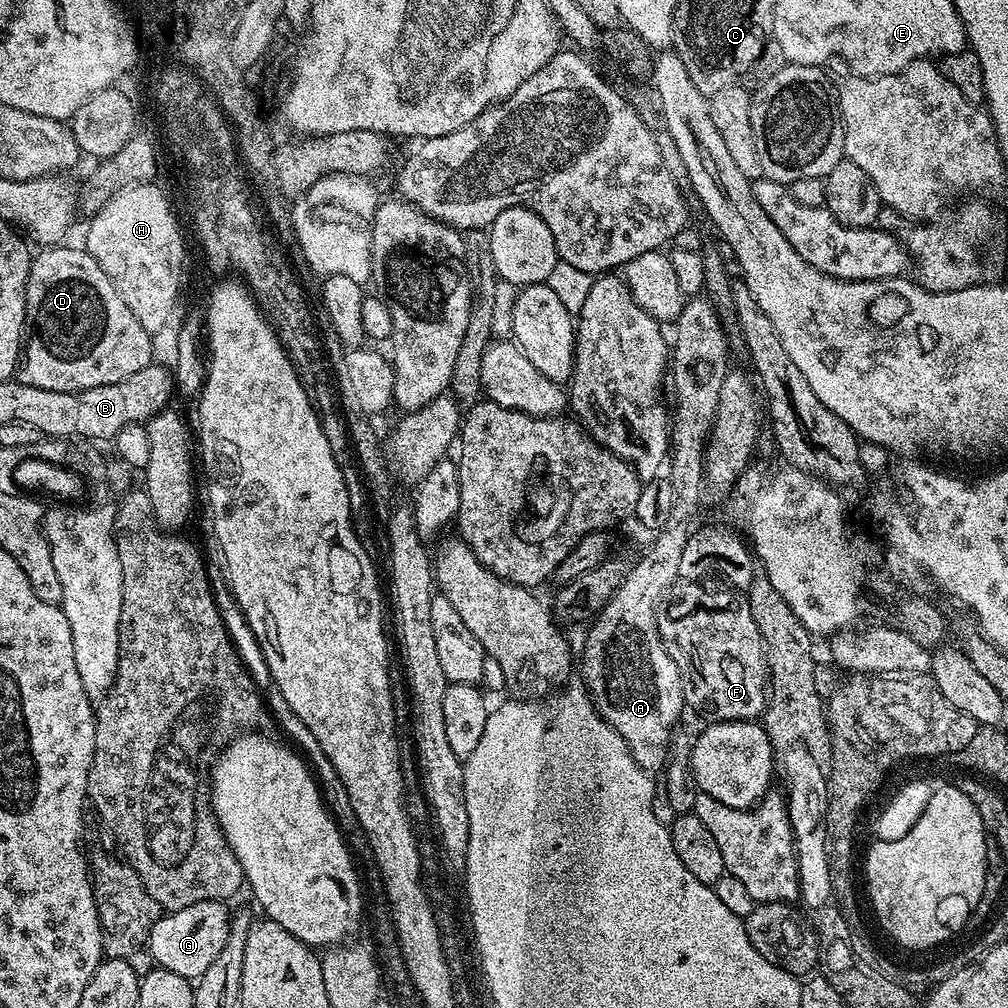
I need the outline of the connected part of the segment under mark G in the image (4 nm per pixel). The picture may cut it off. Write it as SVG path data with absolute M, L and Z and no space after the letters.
M218 900L200 901L194 906L161 915L149 931L147 942L153 965L193 982L199 980L202 974L206 974L210 962L218 958L222 946L226 946L230 923L230 908L227 907L227 903Z

